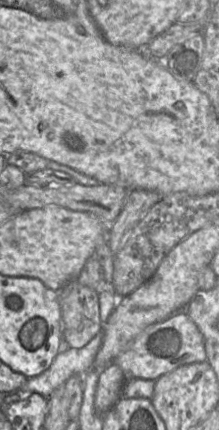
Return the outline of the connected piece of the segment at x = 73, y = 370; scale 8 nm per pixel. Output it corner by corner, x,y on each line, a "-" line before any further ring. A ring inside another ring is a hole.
98,332
85,346
58,353
45,371
28,378
16,392
38,393
48,398
55,390
62,388
71,376
84,375
93,367
102,338
102,332

